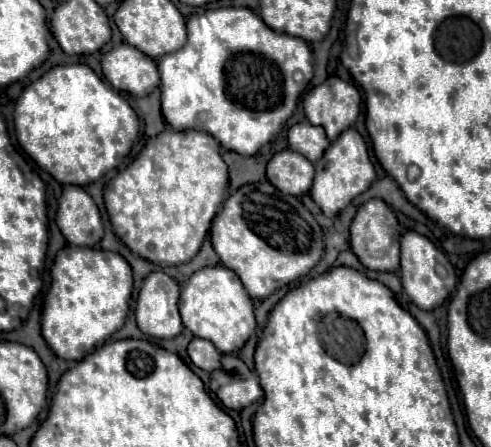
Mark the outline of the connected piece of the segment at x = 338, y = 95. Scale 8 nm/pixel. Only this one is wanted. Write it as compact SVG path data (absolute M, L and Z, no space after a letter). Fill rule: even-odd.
M331 76L305 96L303 108L307 120L313 126L321 126L327 138L333 142L333 138L341 134L341 130L347 130L355 124L359 102L361 96L353 84Z

